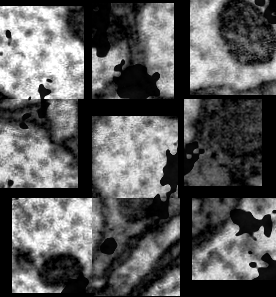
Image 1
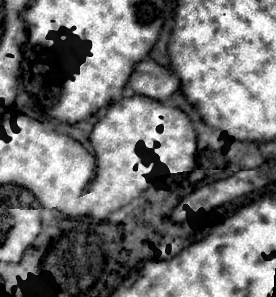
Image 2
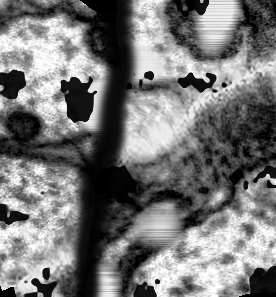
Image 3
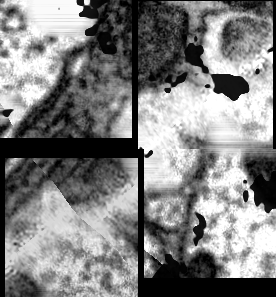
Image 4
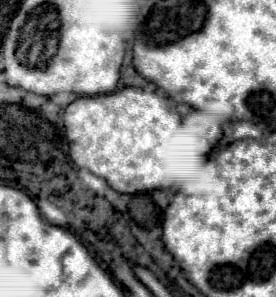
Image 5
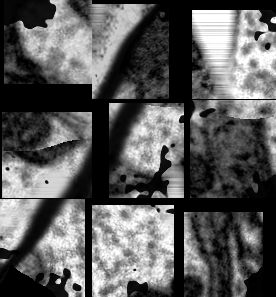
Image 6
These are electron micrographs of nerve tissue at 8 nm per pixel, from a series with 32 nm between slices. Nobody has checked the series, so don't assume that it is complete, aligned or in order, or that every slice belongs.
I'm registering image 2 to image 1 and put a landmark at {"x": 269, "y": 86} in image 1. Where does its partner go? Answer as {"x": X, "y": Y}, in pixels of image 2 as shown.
{"x": 27, "y": 254}

